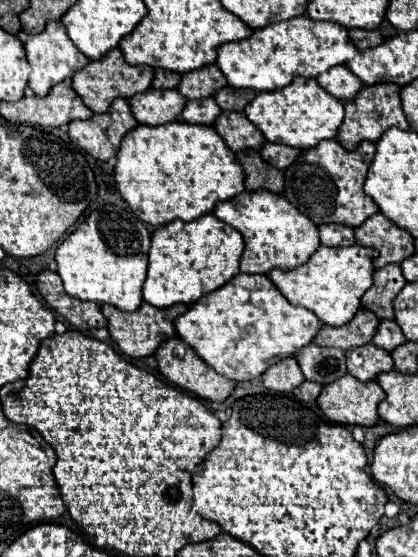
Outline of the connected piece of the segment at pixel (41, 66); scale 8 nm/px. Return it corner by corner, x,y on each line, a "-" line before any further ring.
50,22
42,34
28,36
24,48
26,48
26,56
28,56
28,62
30,62
30,68
32,68
28,86
32,88
32,92
36,96
46,96
54,84
64,82
64,80
72,80
72,76
90,62
76,48
76,44
68,38
66,28
64,28
62,22

